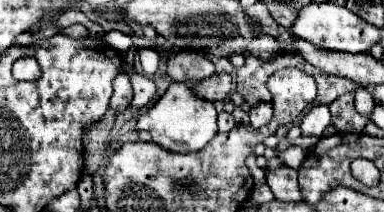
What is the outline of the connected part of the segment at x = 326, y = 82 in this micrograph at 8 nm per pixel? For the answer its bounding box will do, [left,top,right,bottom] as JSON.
[310,65,358,105]

